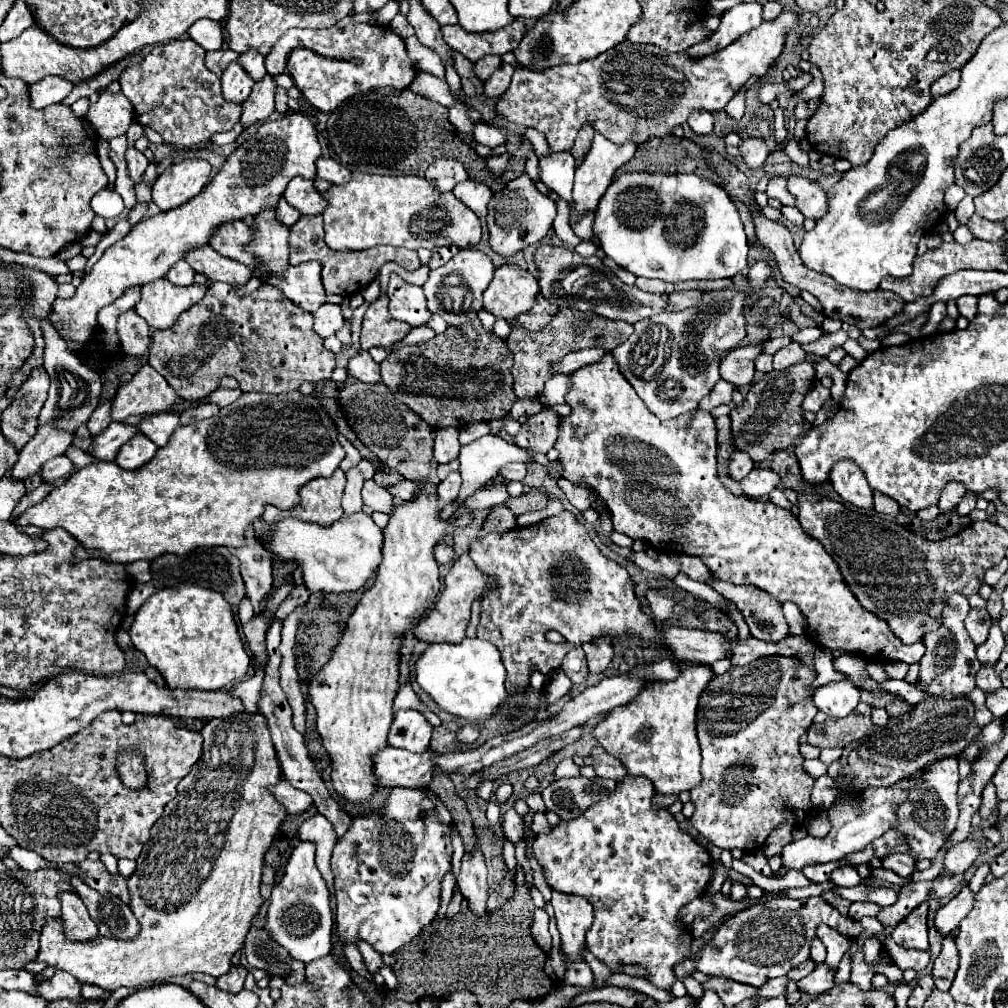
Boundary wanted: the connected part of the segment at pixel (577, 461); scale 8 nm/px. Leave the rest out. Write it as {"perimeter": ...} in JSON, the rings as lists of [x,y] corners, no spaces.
{"perimeter":[[[609,353],[603,355],[601,361],[591,363],[587,367],[581,367],[575,373],[571,373],[569,377],[571,377],[571,389],[565,395],[565,403],[571,407],[571,415],[559,419],[559,435],[557,435],[557,441],[555,441],[555,449],[559,451],[559,463],[563,465],[563,477],[567,481],[571,481],[571,483],[589,485],[605,501],[605,505],[607,505],[607,509],[611,513],[611,521],[613,521],[613,529],[615,531],[629,535],[633,541],[635,539],[645,539],[657,551],[665,551],[667,549],[667,551],[673,551],[673,553],[695,555],[707,565],[711,575],[721,579],[721,581],[729,581],[729,583],[737,583],[737,585],[751,583],[751,585],[757,585],[759,589],[775,595],[779,601],[793,601],[801,609],[801,613],[805,615],[805,619],[807,619],[805,635],[815,645],[821,645],[825,649],[839,649],[839,651],[845,651],[845,653],[855,653],[855,655],[861,655],[861,657],[873,659],[873,661],[889,659],[889,661],[915,663],[915,661],[919,661],[923,657],[923,651],[925,651],[923,643],[913,643],[913,645],[899,643],[899,639],[895,639],[895,635],[887,627],[887,623],[883,623],[881,619],[875,619],[875,615],[871,615],[869,611],[863,611],[863,607],[859,607],[857,599],[851,595],[851,589],[847,587],[847,583],[843,583],[843,577],[839,575],[839,569],[835,567],[835,561],[831,559],[831,555],[827,555],[823,551],[823,547],[819,543],[815,543],[815,539],[803,535],[803,529],[799,527],[799,521],[797,521],[797,517],[791,515],[791,511],[785,511],[785,509],[781,509],[781,507],[777,507],[773,503],[763,503],[763,501],[755,501],[755,499],[747,499],[747,497],[735,497],[733,493],[729,493],[721,485],[721,481],[717,477],[717,459],[715,459],[715,453],[717,453],[717,429],[715,429],[715,419],[711,417],[711,413],[695,409],[695,411],[687,411],[687,413],[683,413],[683,415],[679,415],[679,417],[675,417],[671,421],[659,421],[655,415],[651,415],[651,411],[639,399],[635,389],[629,385],[629,381],[621,375],[617,361]]]}

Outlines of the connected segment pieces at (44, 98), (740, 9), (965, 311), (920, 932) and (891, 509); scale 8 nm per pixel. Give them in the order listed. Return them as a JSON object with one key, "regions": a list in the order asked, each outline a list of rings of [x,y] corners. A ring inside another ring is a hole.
{"regions":[[[[59,77],[41,79],[39,83],[29,87],[29,99],[31,99],[29,105],[33,109],[49,107],[53,103],[59,103],[63,97],[67,97],[71,89],[73,89],[73,83],[67,83],[65,79],[59,79]]],[[[739,3],[737,7],[733,7],[721,15],[719,29],[707,41],[703,41],[695,47],[689,47],[687,53],[691,57],[703,57],[703,55],[721,51],[727,45],[731,45],[735,39],[739,39],[743,33],[759,27],[761,23],[763,23],[763,17],[761,17],[759,3]]],[[[963,295],[957,299],[957,307],[959,307],[959,313],[965,317],[965,319],[973,319],[977,315],[977,297],[973,295]]],[[[921,903],[903,919],[891,933],[897,945],[901,947],[913,947],[913,949],[929,949],[927,939],[927,903]]],[[[875,491],[875,511],[891,515],[891,517],[897,517],[899,515],[899,505],[895,505],[893,499],[887,499],[885,495],[879,495]]]]}

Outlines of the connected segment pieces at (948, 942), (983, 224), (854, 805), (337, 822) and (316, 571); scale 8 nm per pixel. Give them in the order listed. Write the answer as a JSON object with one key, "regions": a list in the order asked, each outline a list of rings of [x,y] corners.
{"regions":[[[[947,937],[943,941],[943,949],[939,953],[939,957],[933,961],[933,979],[935,979],[935,987],[939,991],[949,991],[953,979],[955,979],[955,971],[959,967],[959,953],[955,951],[955,941],[953,937]]],[[[979,215],[971,217],[969,229],[973,231],[973,235],[977,235],[977,239],[985,239],[985,241],[999,241],[1007,233],[1003,223],[991,223]]],[[[913,777],[901,779],[893,787],[869,787],[867,791],[863,791],[859,795],[853,795],[853,797],[847,797],[847,799],[839,801],[835,807],[831,807],[827,811],[829,821],[833,825],[829,835],[823,837],[823,839],[807,835],[801,841],[785,845],[783,851],[781,851],[781,861],[783,861],[781,869],[783,871],[791,871],[791,869],[803,871],[803,867],[807,867],[807,865],[821,865],[821,863],[829,863],[829,861],[841,861],[849,853],[861,851],[873,839],[881,837],[891,827],[891,823],[895,823],[895,811],[891,809],[891,803],[901,803],[911,785],[915,785]]],[[[273,621],[273,625],[269,627],[267,631],[267,653],[269,653],[269,661],[265,665],[265,677],[263,677],[263,689],[261,689],[261,697],[259,697],[259,711],[263,711],[263,715],[267,717],[267,723],[269,723],[269,731],[271,731],[271,737],[273,737],[273,745],[275,745],[275,751],[277,751],[277,757],[279,757],[279,763],[281,763],[281,771],[283,771],[283,777],[299,791],[305,791],[313,797],[313,803],[317,807],[317,811],[327,817],[331,821],[331,825],[335,827],[335,833],[337,837],[341,837],[349,825],[351,825],[351,817],[339,807],[339,803],[335,801],[335,797],[331,797],[331,793],[327,791],[321,775],[317,773],[311,757],[309,757],[309,751],[305,747],[305,739],[303,735],[293,727],[293,721],[291,721],[291,707],[289,707],[289,701],[279,685],[279,665],[281,665],[281,653],[279,653],[279,641],[281,641],[281,621]]],[[[363,511],[347,515],[329,527],[289,517],[281,523],[275,523],[275,527],[269,529],[263,539],[259,535],[255,537],[263,549],[275,557],[275,561],[293,563],[301,569],[303,583],[311,595],[357,591],[367,583],[371,573],[375,573],[381,563],[383,533],[373,523],[371,515],[365,515]]]]}

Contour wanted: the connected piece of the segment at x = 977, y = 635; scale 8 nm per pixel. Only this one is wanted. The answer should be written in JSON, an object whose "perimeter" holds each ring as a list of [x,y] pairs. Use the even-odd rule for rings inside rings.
{"perimeter":[[[971,609],[969,611],[969,615],[965,619],[965,629],[971,635],[971,639],[973,639],[975,645],[985,643],[989,627],[991,627],[989,621],[991,621],[991,617],[989,617],[989,613],[985,609]]]}

